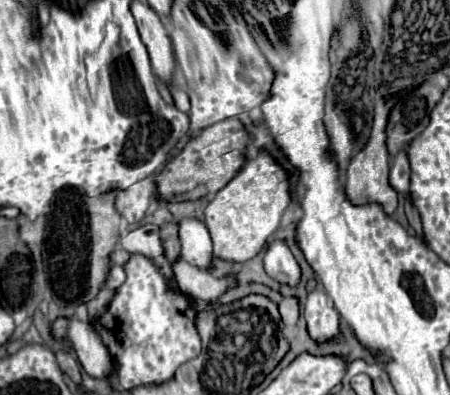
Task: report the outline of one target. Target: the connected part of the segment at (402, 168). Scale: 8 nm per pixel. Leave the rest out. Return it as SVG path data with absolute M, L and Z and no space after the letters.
M400 151L392 159L392 169L390 169L390 185L398 193L406 193L410 187L410 163L408 163L408 153Z

